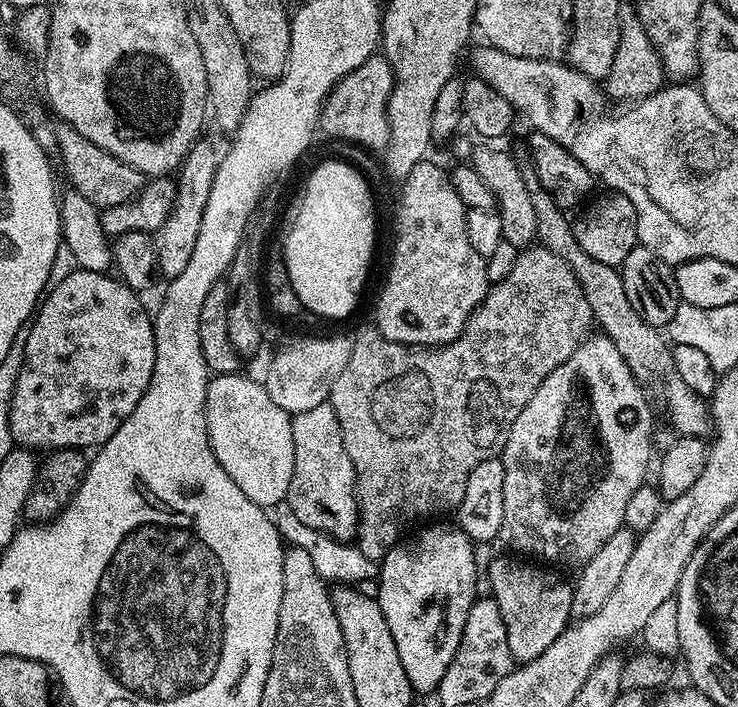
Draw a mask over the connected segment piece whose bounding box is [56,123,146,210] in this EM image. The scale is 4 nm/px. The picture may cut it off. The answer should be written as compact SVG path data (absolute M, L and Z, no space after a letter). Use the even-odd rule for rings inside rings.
M61 123L59 127L56 132L56 143L58 153L60 152L60 164L64 167L65 174L68 175L67 183L78 190L82 198L86 198L94 207L101 210L136 199L137 194L146 183L144 173L114 158L114 154L94 146L94 142L82 138L82 134L78 134L78 130L74 130L70 125Z

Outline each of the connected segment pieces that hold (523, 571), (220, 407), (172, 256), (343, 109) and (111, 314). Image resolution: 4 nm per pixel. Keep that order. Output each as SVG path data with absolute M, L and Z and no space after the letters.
M493 555L490 562L490 596L498 602L498 610L502 610L502 622L506 622L506 638L510 641L513 661L525 664L541 656L564 633L573 619L572 584L564 581L556 572L523 564L520 561L523 559L507 555Z
M216 374L209 379L208 389L206 390L206 406L204 407L208 437L210 438L210 446L214 450L214 458L218 458L222 470L226 470L226 474L230 474L230 478L234 478L238 490L242 490L242 494L246 494L246 498L250 498L250 502L254 502L259 508L272 510L276 504L286 500L288 491L290 490L290 478L294 474L292 416L286 410L282 410L282 406L277 406L276 403L274 403L274 398L270 398L270 394L264 389L264 385L259 379L251 380L250 377L244 375L245 374Z
M197 142L184 158L183 164L178 169L178 177L174 187L176 190L176 202L172 213L162 222L162 226L154 234L156 241L156 266L159 275L165 281L174 279L182 274L190 262L190 253L194 250L194 241L198 238L198 230L202 227L203 211L206 210L206 202L210 199L210 186L214 186L214 174L218 163L218 152L215 152L208 144Z
M383 55L371 56L358 70L345 76L331 96L324 101L320 114L319 127L325 128L332 136L340 140L349 140L352 144L361 144L364 148L383 150L388 144L390 125L388 124L388 95L392 92L392 70Z
M72 270L69 276L58 280L47 289L31 321L26 354L8 404L10 434L19 447L29 450L96 450L130 418L134 406L142 402L142 394L150 386L156 357L153 317L140 305L141 297L108 272Z

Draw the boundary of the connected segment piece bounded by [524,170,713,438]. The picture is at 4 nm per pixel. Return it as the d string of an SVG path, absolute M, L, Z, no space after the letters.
M531 170L525 171L524 181L532 192L534 218L538 218L536 234L539 243L554 254L558 254L558 258L562 258L562 262L570 266L574 278L578 278L582 286L582 292L586 294L586 302L590 302L592 319L598 325L599 331L608 336L610 342L614 342L618 354L626 358L626 364L630 366L636 381L646 389L647 395L657 405L660 403L664 407L673 433L681 436L707 437L713 431L709 401L694 394L694 390L690 390L690 386L682 382L682 377L678 375L678 370L674 366L673 345L666 339L665 333L659 328L650 326L638 314L638 310L630 306L630 298L626 298L626 286L622 286L619 271L606 266L606 262L590 258L590 254L586 254L582 246L578 246L578 238L574 238L572 220L564 217L565 209L552 199L549 192L541 190L536 173Z

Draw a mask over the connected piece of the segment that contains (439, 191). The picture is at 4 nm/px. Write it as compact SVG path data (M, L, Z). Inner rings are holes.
M432 158L422 159L418 162L418 166L414 166L414 170L410 170L410 174L399 185L399 188L400 205L396 208L396 241L392 244L392 261L388 264L388 281L381 286L380 297L376 300L374 326L382 335L390 338L390 342L410 344L417 348L439 348L441 344L449 344L458 339L466 326L466 322L474 314L474 310L486 298L490 287L488 262L486 257L478 254L478 250L474 250L474 246L470 246L470 238L466 238L466 214L468 209L464 207L462 198L458 198L458 190L454 190L454 182L447 167L445 169L439 168L432 161Z

